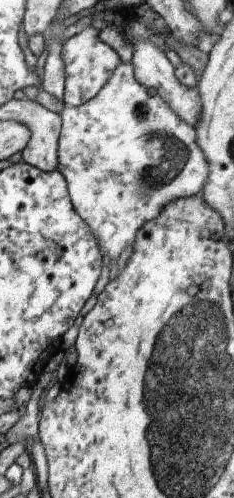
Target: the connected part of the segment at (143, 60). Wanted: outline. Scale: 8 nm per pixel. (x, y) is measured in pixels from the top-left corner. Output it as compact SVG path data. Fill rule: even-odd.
M139 39L139 41L131 41L133 47L132 66L135 70L135 79L147 87L147 89L155 88L157 93L167 101L167 105L173 109L175 113L185 123L189 123L195 127L199 123L199 115L201 115L201 97L196 87L185 87L177 81L174 73L175 69L171 61L165 56L165 53L148 39Z

